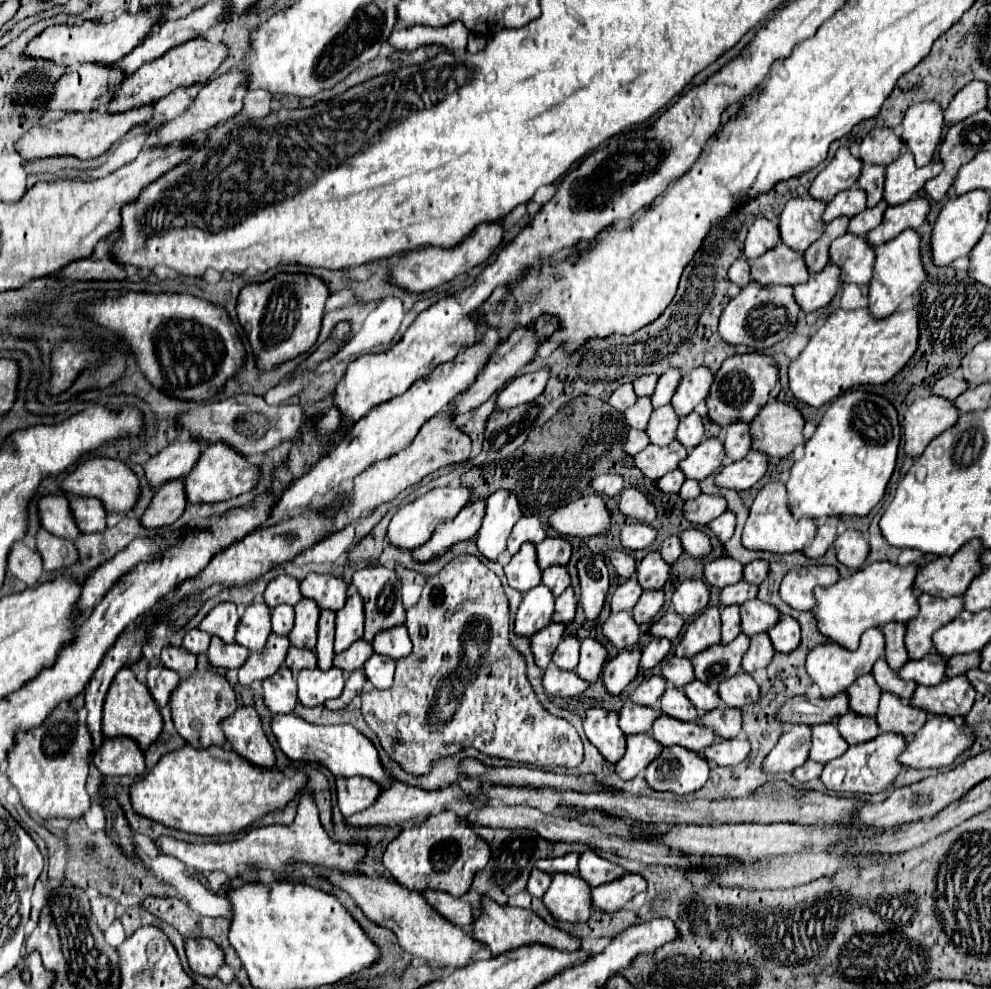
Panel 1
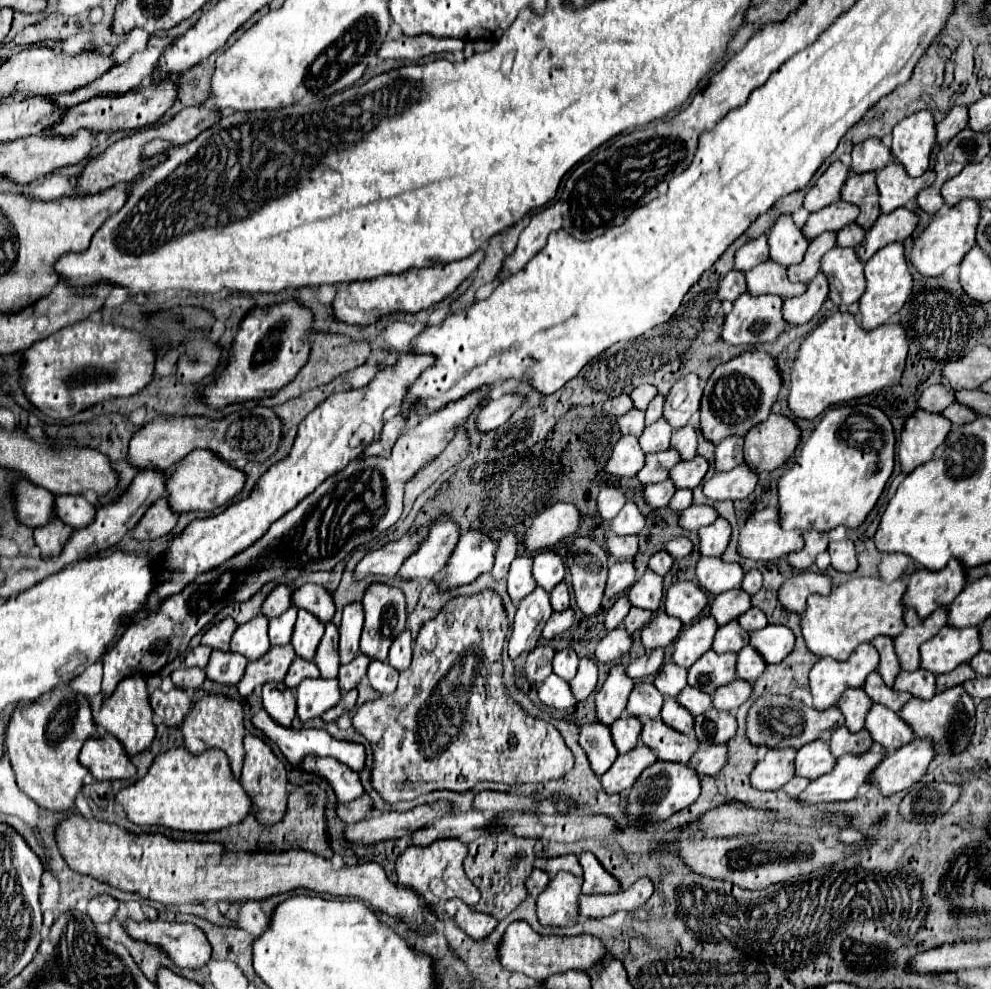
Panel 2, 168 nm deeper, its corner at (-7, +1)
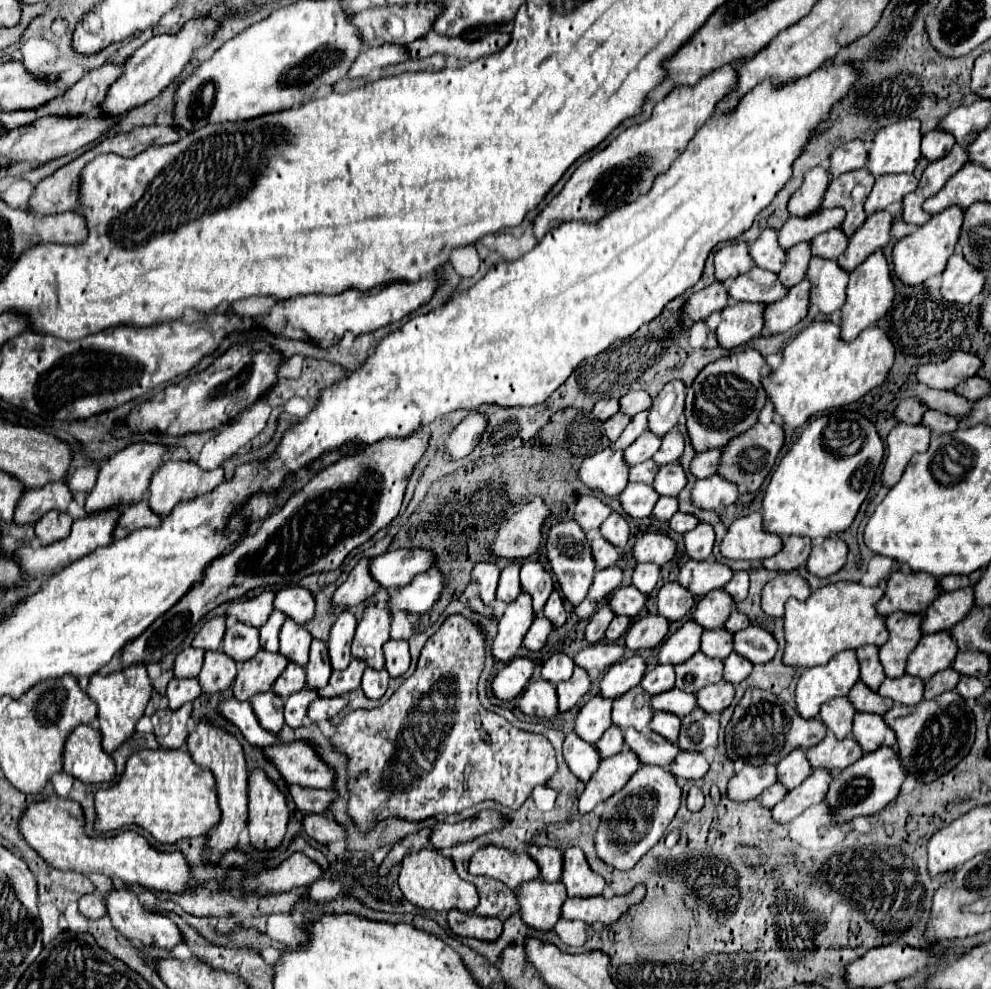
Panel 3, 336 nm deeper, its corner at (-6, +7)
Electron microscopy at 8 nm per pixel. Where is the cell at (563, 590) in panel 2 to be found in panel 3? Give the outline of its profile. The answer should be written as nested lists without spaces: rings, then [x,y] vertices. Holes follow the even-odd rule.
[[[553,591],[549,601],[545,603],[545,609],[543,609],[545,617],[553,621],[555,627],[561,627],[565,623],[565,607],[563,607],[563,599],[559,595],[559,591]]]

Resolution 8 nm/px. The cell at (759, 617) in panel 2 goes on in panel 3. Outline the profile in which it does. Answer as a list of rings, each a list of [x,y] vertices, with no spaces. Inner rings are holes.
[[[733,609],[733,613],[731,613],[731,617],[727,619],[727,623],[725,623],[725,629],[729,629],[729,631],[733,631],[733,633],[737,633],[737,631],[741,631],[743,627],[749,627],[751,625],[751,621],[749,621],[749,617],[745,615],[745,613],[741,613],[741,611],[737,611],[737,609]]]

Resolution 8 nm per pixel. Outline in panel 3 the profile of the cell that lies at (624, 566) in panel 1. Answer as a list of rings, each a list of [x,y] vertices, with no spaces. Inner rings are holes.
[[[611,565],[607,569],[597,571],[593,585],[589,589],[589,595],[587,595],[585,603],[577,609],[577,613],[581,617],[591,615],[601,601],[607,601],[613,595],[613,591],[621,587],[621,581],[623,581],[623,569],[619,565]]]

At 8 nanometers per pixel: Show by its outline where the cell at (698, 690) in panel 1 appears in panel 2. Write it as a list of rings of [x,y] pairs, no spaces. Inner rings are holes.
[[[686,687],[686,689],[676,697],[676,701],[678,701],[684,709],[688,709],[692,715],[700,715],[700,713],[704,713],[704,711],[712,705],[710,695],[700,693],[698,689],[692,689],[692,687]]]

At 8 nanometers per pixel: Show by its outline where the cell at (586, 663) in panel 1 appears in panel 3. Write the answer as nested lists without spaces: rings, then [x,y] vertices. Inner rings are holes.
[[[575,667],[573,677],[557,683],[557,697],[559,697],[559,711],[567,711],[571,707],[575,707],[581,697],[589,691],[591,687],[591,679],[587,675],[587,671],[583,671],[583,667]]]

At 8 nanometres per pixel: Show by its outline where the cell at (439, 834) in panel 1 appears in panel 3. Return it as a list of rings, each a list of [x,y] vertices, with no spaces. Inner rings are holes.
[[[423,847],[417,853],[405,855],[401,863],[401,873],[399,873],[399,887],[403,891],[403,897],[421,909],[433,909],[433,911],[447,909],[449,911],[457,907],[459,911],[471,911],[475,909],[475,903],[479,901],[475,885],[459,879],[455,865],[451,863],[451,857],[445,857],[435,847]]]

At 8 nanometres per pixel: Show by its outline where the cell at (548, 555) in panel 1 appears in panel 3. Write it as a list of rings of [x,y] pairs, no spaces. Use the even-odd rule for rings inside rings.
[[[527,559],[521,565],[521,587],[523,591],[531,593],[533,609],[537,615],[553,591],[553,575],[541,561]]]

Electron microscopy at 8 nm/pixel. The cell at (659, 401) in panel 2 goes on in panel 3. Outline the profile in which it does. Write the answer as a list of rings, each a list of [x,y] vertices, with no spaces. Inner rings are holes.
[[[641,411],[639,415],[635,415],[631,419],[631,423],[627,425],[627,429],[621,433],[621,437],[615,443],[611,443],[611,447],[613,449],[625,449],[627,445],[631,445],[645,431],[647,431],[647,411]]]

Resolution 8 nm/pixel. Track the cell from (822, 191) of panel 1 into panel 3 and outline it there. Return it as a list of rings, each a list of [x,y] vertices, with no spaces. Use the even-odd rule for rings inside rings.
[[[823,165],[807,171],[803,185],[789,199],[789,213],[803,217],[819,211],[829,181],[831,181],[831,175],[827,175],[827,167]]]

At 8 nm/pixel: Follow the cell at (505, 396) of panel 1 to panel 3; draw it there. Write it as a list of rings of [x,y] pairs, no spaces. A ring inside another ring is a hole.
[[[471,411],[445,441],[445,453],[449,453],[451,459],[461,459],[469,455],[473,447],[479,443],[485,427],[487,427],[487,415]]]

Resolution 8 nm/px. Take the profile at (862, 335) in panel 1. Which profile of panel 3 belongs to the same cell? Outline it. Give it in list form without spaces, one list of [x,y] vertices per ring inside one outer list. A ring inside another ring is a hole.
[[[815,321],[807,329],[803,329],[783,351],[783,365],[773,371],[767,379],[763,379],[763,387],[769,395],[769,399],[775,405],[775,411],[781,415],[781,419],[789,427],[801,427],[809,417],[831,409],[831,407],[843,407],[857,399],[861,399],[867,391],[881,385],[891,367],[895,363],[895,345],[889,339],[887,331],[881,327],[867,327],[857,339],[843,341],[841,339],[841,327],[833,321]]]

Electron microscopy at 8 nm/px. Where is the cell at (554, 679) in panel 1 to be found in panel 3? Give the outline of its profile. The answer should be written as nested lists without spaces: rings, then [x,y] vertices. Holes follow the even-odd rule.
[[[543,677],[531,681],[521,695],[519,709],[535,717],[553,717],[555,713],[559,713],[555,685],[547,683]]]

